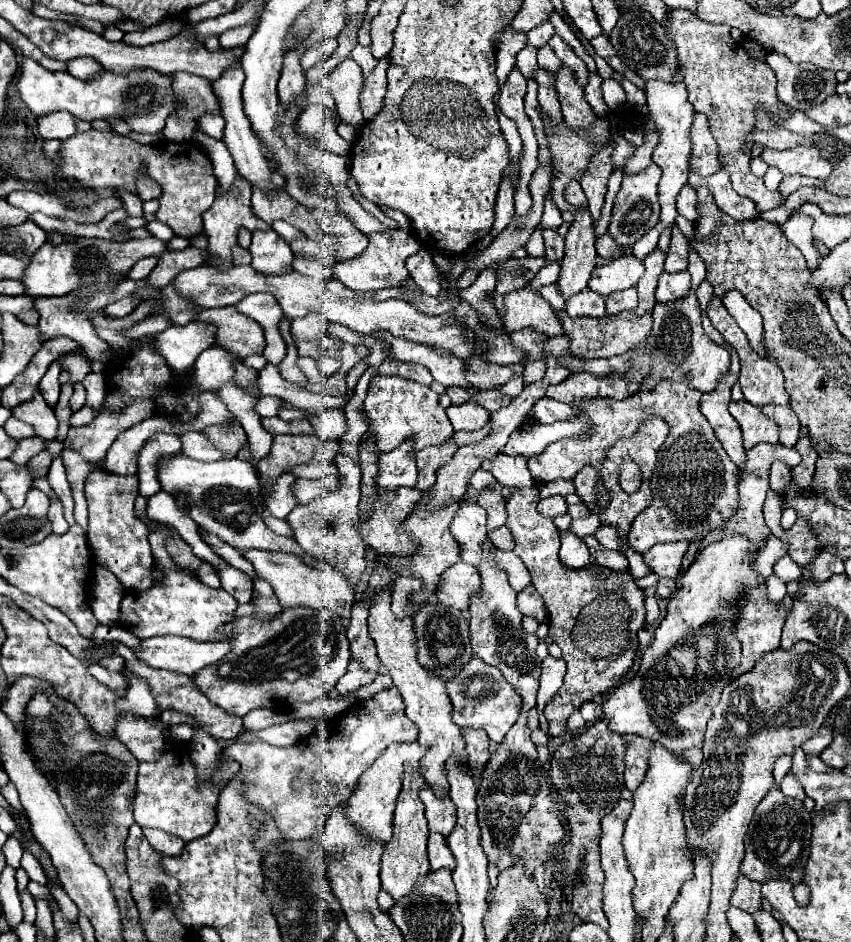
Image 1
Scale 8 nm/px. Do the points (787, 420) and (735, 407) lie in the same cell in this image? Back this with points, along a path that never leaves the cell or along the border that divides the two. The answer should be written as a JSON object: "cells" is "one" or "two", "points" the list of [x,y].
{"cells":"two","points":[[762,409],[762,412],[768,418],[771,418],[772,422],[775,422],[780,427],[778,443]]}

